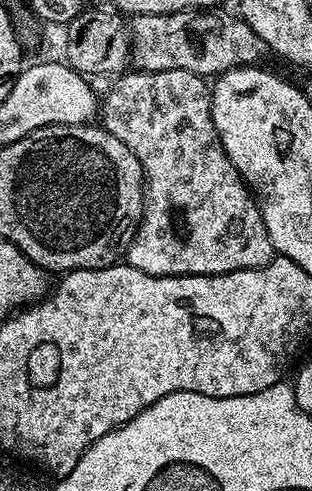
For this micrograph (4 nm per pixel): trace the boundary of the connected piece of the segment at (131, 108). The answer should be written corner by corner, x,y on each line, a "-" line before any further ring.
132,69
116,81
108,96
103,96
98,115
104,118
104,130
118,137
144,170
144,216
128,247
128,266
151,275
221,275
266,266
274,257
270,233
266,233
255,195
226,157
218,129
214,129
209,80
186,69

